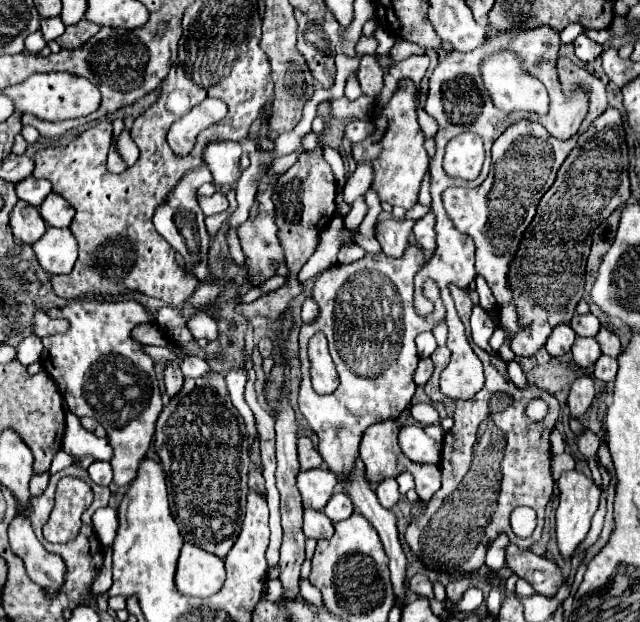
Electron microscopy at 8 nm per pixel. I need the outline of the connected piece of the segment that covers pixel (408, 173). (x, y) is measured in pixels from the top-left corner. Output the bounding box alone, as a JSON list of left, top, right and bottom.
[352,78,428,210]

